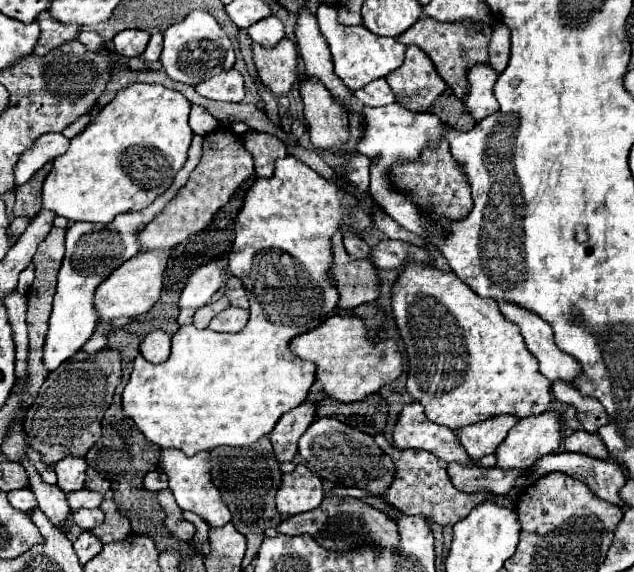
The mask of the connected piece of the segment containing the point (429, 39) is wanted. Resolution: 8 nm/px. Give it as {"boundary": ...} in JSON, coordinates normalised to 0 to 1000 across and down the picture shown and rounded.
{"boundary":[[[666,28],[656,42],[650,42],[637,59],[631,59],[625,70],[647,80],[659,80],[678,94],[678,105],[685,108],[691,129],[697,140],[716,157],[716,164],[729,175],[738,164],[738,122],[751,112],[770,112],[770,73],[773,73],[776,49],[757,35],[722,35],[722,38],[694,38],[678,28]]]}

